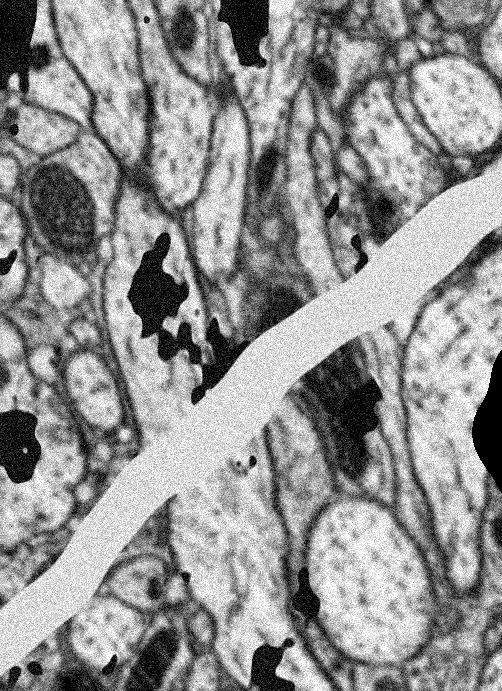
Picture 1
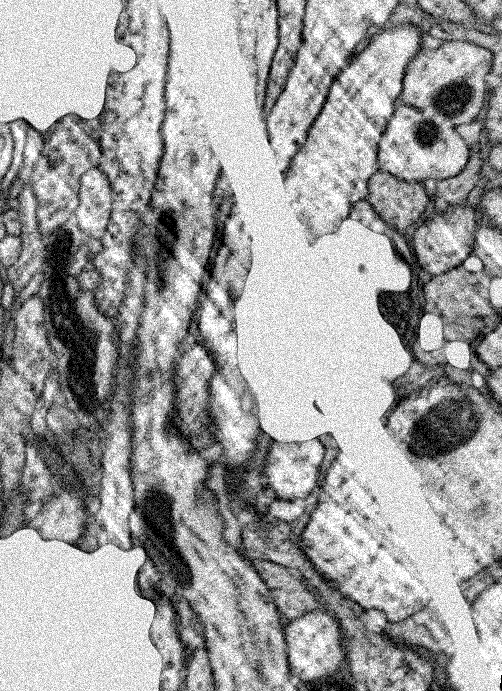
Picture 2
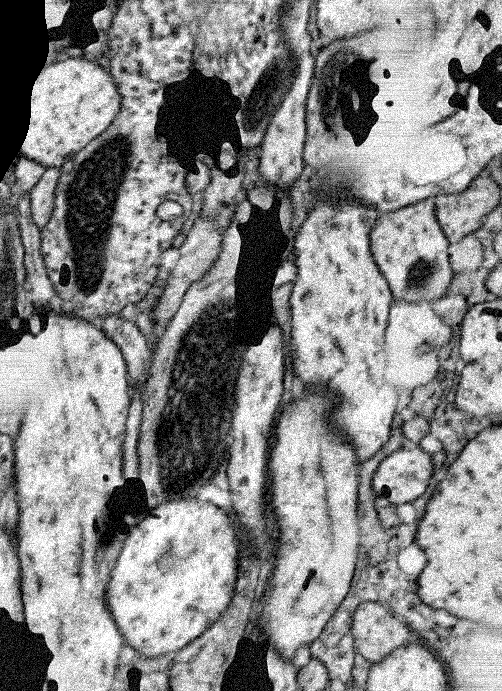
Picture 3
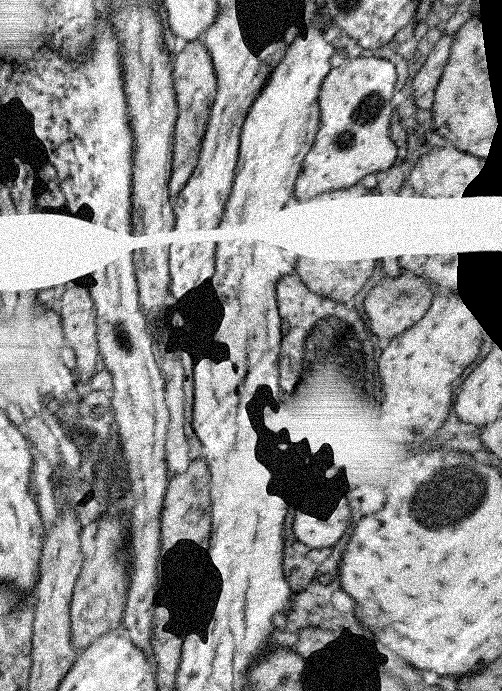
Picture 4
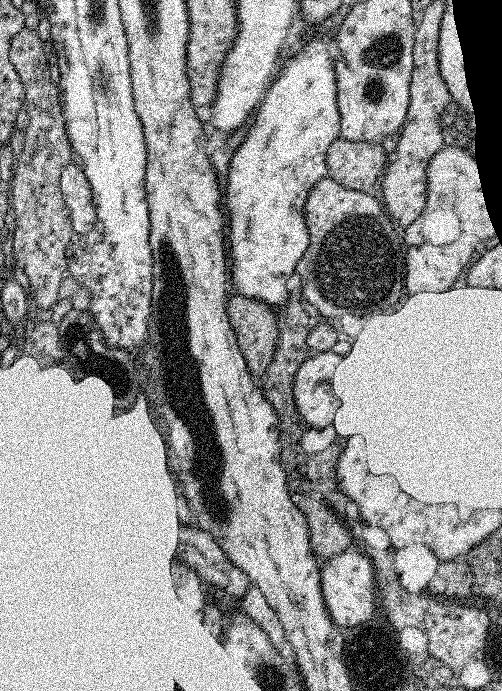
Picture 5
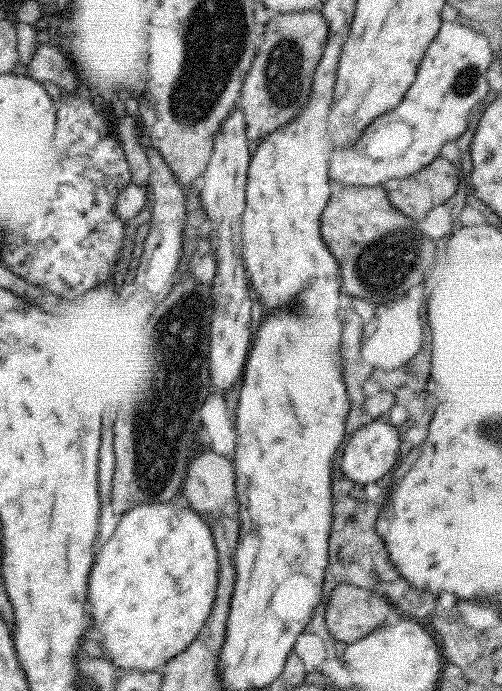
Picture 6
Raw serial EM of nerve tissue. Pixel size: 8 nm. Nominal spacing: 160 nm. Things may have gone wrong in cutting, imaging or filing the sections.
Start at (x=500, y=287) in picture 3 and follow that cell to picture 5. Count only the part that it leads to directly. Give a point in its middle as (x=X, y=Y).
(x=403, y=186)

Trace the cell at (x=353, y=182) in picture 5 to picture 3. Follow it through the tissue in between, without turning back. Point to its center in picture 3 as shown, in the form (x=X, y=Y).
(x=458, y=215)

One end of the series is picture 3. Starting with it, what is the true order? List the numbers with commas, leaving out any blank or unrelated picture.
3, 6, 1, 4, 2, 5

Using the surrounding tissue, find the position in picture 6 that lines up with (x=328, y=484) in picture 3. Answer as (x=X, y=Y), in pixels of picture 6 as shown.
(x=309, y=471)

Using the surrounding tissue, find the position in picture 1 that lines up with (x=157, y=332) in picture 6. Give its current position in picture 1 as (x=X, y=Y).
(x=298, y=287)

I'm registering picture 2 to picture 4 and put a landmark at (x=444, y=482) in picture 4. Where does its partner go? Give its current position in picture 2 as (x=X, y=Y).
(x=451, y=412)

